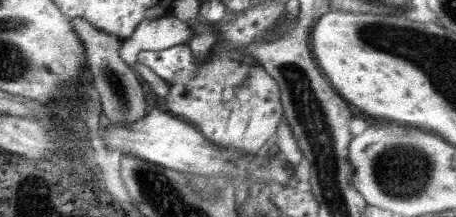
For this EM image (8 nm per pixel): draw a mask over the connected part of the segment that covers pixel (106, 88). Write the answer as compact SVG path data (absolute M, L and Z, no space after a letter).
M82 17L72 19L72 28L82 41L87 70L93 78L94 93L101 98L105 120L113 122L113 125L131 125L131 122L141 119L147 113L145 90L139 83L138 75L120 58L119 48L123 40L95 27Z

